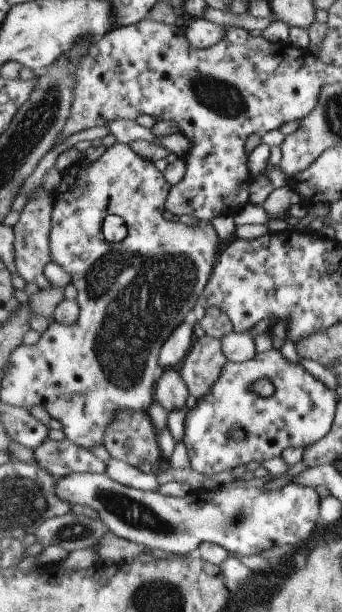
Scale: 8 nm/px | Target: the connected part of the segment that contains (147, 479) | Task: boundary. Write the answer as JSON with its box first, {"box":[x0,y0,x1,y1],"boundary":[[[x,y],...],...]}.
{"box":[105,457,160,491],"boundary":[[[110,457],[107,461],[105,473],[108,474],[110,479],[131,488],[157,491],[160,487],[158,481],[156,481],[155,474],[143,473],[136,466],[116,458]]]}

